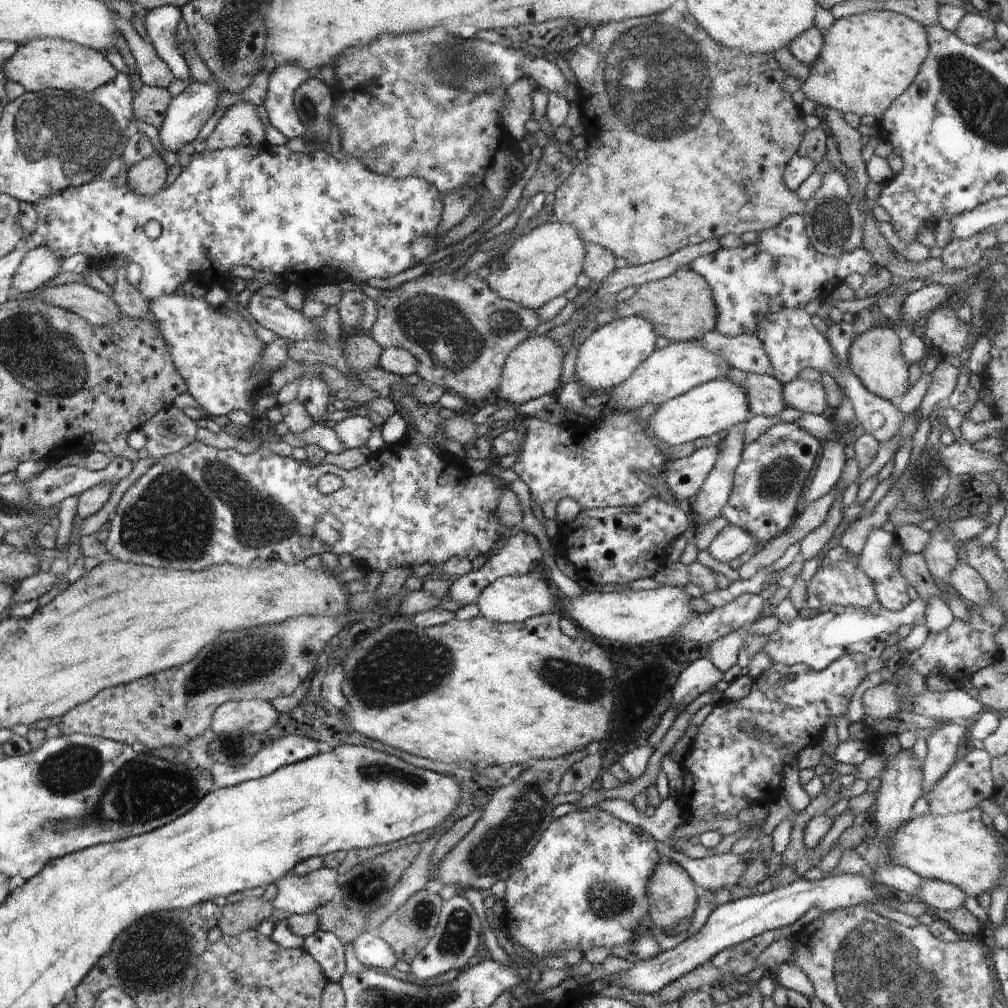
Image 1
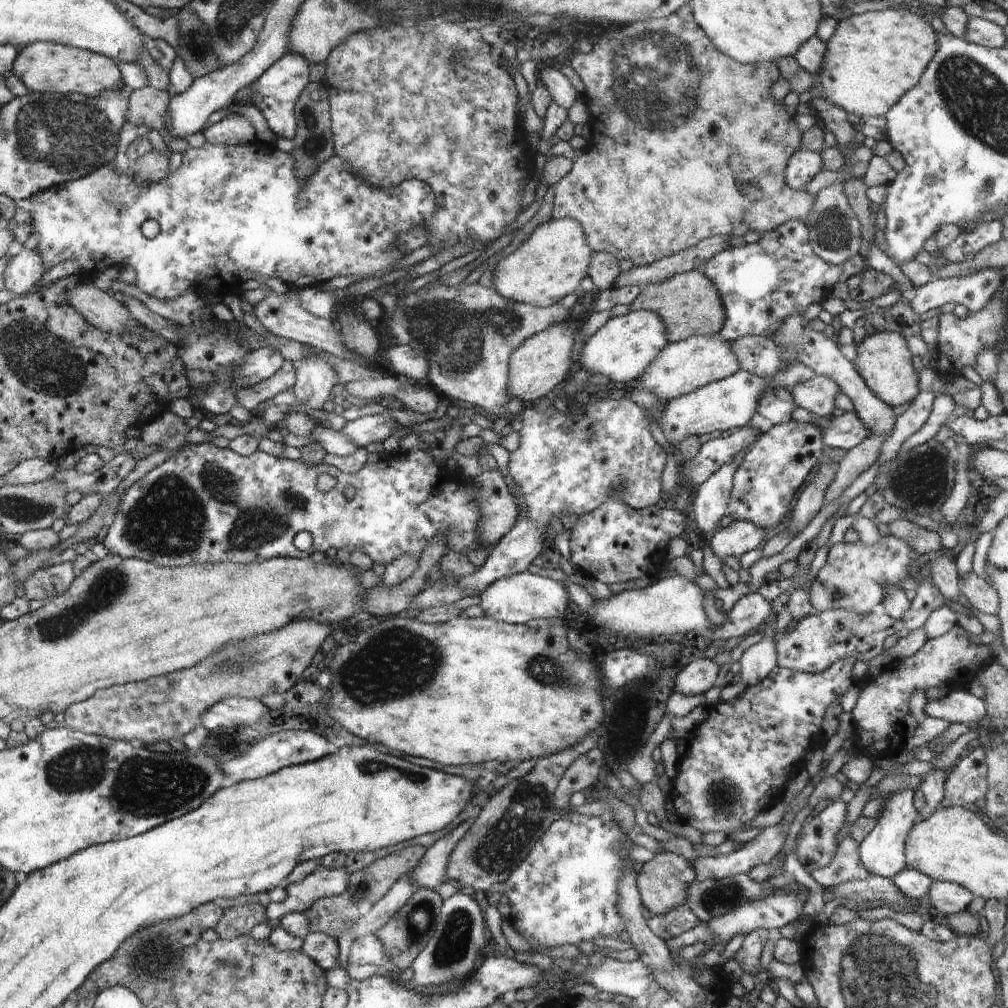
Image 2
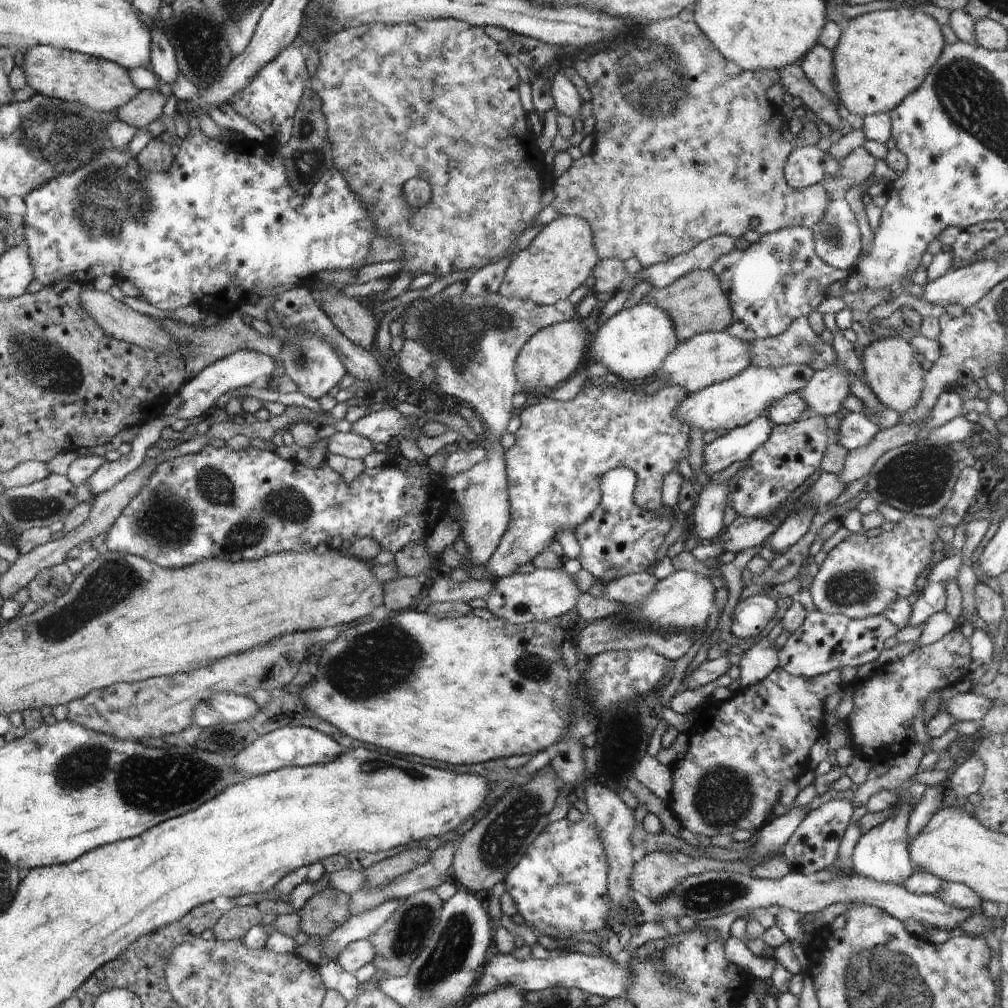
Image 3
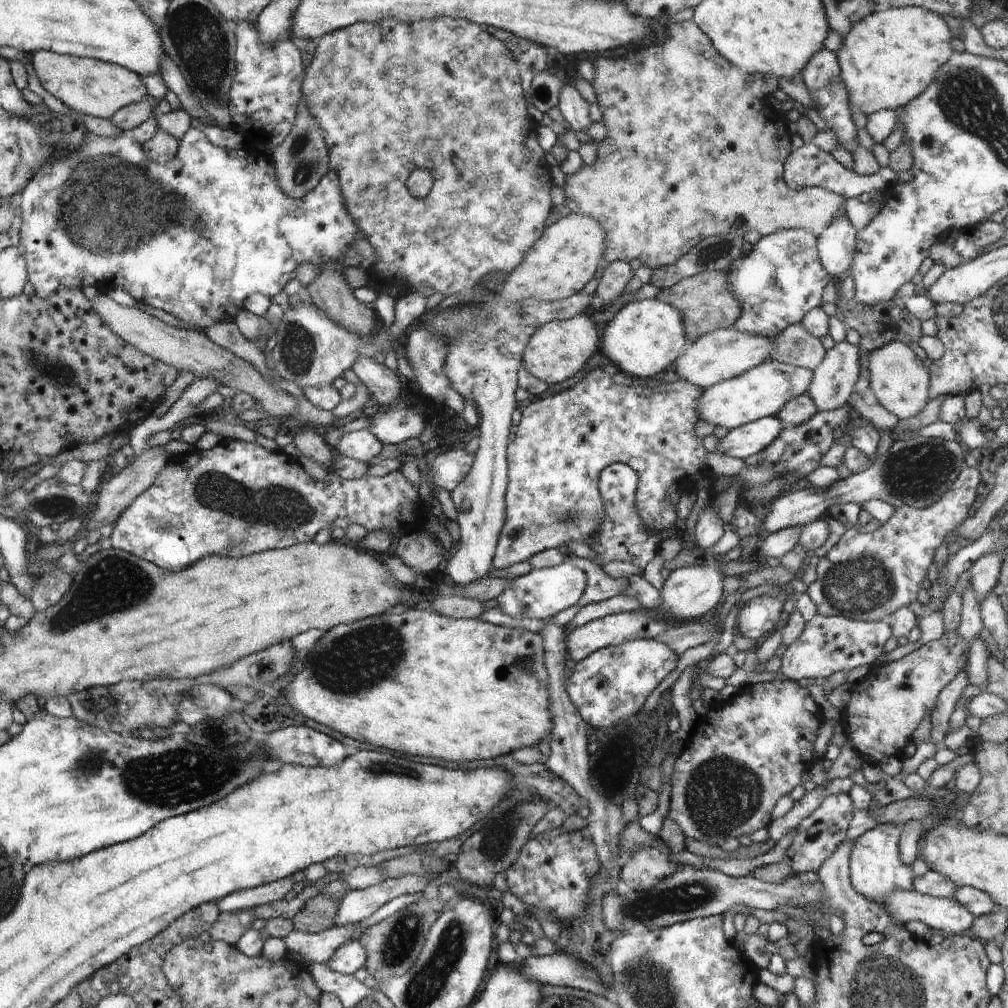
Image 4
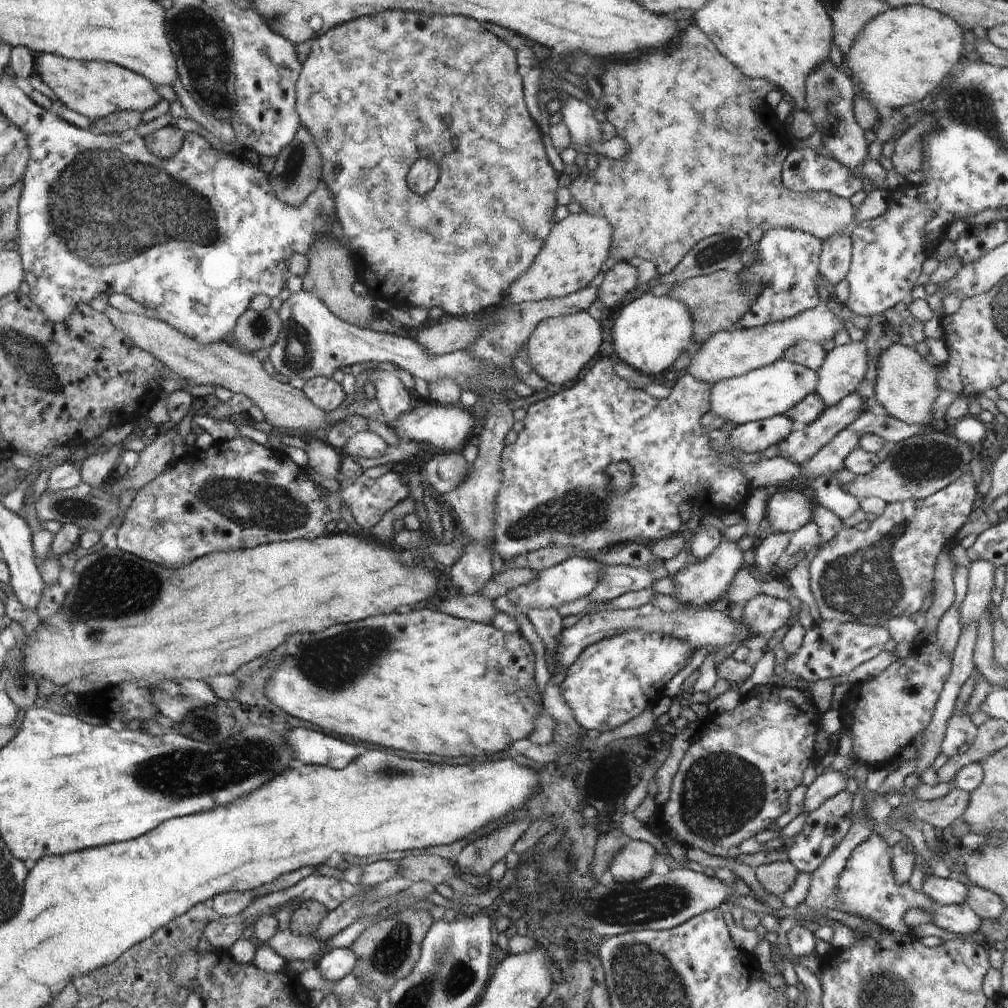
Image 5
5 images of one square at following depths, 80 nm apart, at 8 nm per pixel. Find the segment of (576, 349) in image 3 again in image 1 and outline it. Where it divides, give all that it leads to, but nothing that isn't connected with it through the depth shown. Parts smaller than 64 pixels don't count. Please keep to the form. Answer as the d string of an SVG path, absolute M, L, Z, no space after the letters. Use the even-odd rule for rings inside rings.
M543 335L524 339L509 352L495 394L497 402L518 406L544 394L556 395L561 388L562 361L566 355L559 341Z

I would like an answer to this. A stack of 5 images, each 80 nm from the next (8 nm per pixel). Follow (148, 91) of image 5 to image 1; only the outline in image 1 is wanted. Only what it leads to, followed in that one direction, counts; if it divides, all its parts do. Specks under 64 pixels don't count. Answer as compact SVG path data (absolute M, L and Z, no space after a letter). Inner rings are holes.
M39 38L18 45L18 50L2 68L6 80L17 82L25 92L40 92L45 89L59 91L87 90L110 83L118 71L108 62L104 52L64 39Z

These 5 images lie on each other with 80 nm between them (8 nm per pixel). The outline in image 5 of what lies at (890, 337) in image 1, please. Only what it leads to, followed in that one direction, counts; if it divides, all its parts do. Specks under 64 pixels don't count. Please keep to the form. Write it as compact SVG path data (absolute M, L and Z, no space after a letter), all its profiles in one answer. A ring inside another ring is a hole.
M891 344L877 358L877 373L874 383L876 400L884 410L898 420L908 424L933 424L932 403L940 392L937 387L937 368L929 364L912 347Z

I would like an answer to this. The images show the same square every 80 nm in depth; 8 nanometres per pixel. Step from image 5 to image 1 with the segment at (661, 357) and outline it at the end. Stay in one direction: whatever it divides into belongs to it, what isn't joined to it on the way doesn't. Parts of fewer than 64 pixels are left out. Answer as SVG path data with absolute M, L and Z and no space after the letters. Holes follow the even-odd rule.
M641 316L620 317L595 329L578 349L574 380L579 380L585 395L593 390L618 387L638 370L655 350L658 336L652 325Z

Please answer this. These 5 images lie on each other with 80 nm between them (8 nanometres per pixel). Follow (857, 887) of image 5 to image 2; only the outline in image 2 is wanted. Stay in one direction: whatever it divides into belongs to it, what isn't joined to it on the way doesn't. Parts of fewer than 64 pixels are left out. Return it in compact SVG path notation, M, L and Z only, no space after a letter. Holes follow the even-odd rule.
M903 788L884 797L884 804L878 812L878 820L873 829L862 839L858 852L862 864L871 875L881 875L890 879L908 867L905 859L905 838L918 818L914 806L914 791Z

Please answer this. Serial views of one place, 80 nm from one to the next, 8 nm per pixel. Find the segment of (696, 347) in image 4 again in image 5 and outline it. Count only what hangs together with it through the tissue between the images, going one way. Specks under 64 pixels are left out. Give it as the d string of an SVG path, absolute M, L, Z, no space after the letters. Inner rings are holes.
M821 306L805 310L784 322L768 323L749 329L741 327L718 331L701 344L684 372L713 385L715 382L746 374L782 359L784 351L795 345L796 341L804 339L822 344L825 340L833 338L839 329L847 328L848 325L849 323L840 320L828 308Z

